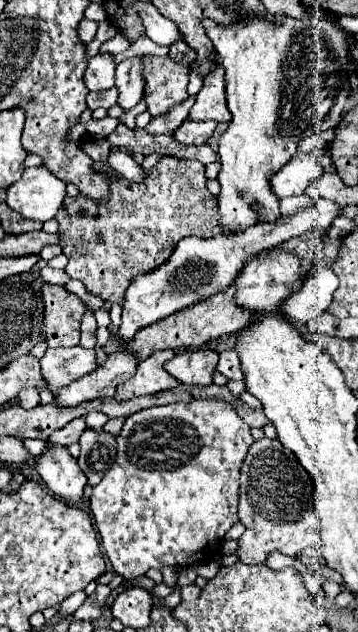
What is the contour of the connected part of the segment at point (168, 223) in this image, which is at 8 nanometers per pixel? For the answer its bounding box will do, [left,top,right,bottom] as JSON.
[56,153,222,303]

